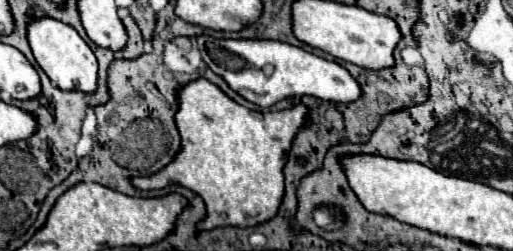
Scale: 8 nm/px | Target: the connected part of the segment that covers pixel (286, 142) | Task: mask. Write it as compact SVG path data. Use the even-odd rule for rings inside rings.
M206 78L192 80L188 84L182 84L176 90L176 128L180 134L180 150L176 152L174 160L164 166L160 172L152 176L138 176L130 178L134 188L152 190L152 188L164 188L168 184L178 184L194 194L198 194L206 204L206 218L196 224L198 230L212 230L216 226L256 226L260 222L270 220L282 200L284 194L284 178L282 178L282 166L286 162L286 150L290 150L290 142L294 134L298 132L298 126L302 126L306 118L306 106L296 104L286 110L278 112L258 112L250 110L246 106L240 106L238 102L230 100L220 88L210 84Z

